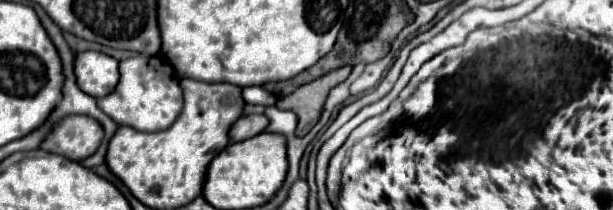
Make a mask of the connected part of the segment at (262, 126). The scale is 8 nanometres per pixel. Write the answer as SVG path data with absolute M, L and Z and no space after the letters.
M244 115L230 129L230 141L244 141L266 131L266 115Z

